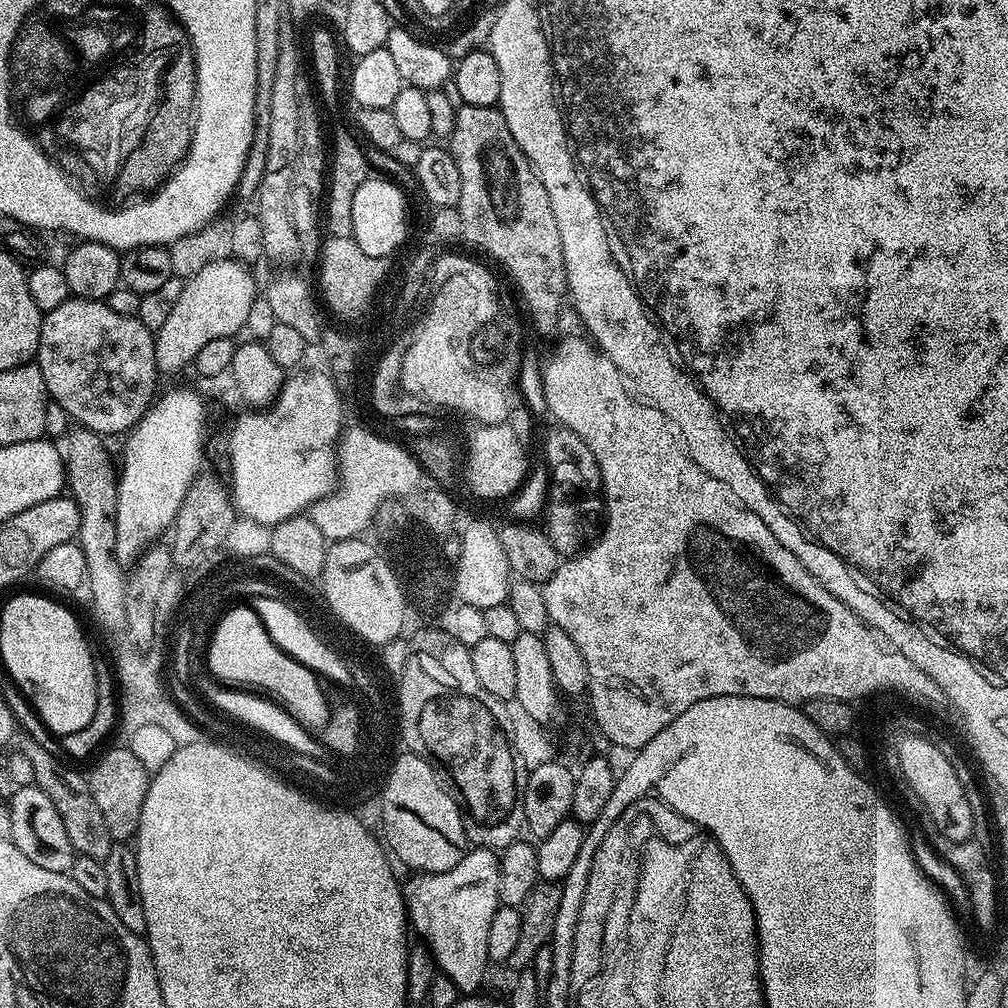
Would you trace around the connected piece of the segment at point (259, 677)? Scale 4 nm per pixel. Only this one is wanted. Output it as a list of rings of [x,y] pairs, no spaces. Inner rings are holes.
[[[253,610],[250,614],[234,614],[227,618],[225,625],[221,625],[221,633],[218,634],[218,642],[212,643],[212,651],[209,652],[207,660],[208,671],[217,681],[227,682],[232,686],[250,686],[253,684],[253,689],[265,688],[265,693],[271,694],[283,709],[289,713],[295,720],[295,723],[301,728],[316,728],[323,730],[328,724],[330,715],[330,705],[324,697],[324,688],[321,677],[313,672],[310,668],[303,665],[302,662],[296,661],[290,654],[283,652],[272,640],[270,634],[267,633],[266,626],[260,620],[257,611]]]

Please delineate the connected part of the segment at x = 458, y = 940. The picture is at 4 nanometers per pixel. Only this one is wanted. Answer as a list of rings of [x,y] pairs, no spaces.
[[[473,847],[454,870],[419,877],[406,900],[410,928],[426,945],[437,969],[454,982],[462,994],[476,994],[484,984],[484,971],[490,967],[488,939],[490,922],[501,907],[498,894],[500,857],[491,848]]]

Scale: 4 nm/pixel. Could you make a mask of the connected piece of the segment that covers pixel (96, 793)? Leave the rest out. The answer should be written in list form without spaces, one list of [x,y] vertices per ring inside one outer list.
[[[130,747],[112,748],[93,766],[92,774],[87,777],[87,781],[94,803],[103,815],[103,821],[106,822],[106,828],[113,841],[131,841],[140,828],[142,806],[146,802],[150,783],[149,768],[133,754]]]

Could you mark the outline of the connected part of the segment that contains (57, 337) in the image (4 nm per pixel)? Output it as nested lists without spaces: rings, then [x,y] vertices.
[[[69,298],[62,302],[62,306],[43,313],[34,363],[42,370],[42,382],[46,382],[50,400],[62,406],[69,421],[105,438],[119,437],[131,430],[148,413],[158,396],[153,329],[147,328],[139,316],[127,316],[110,310],[108,303],[102,300]]]

